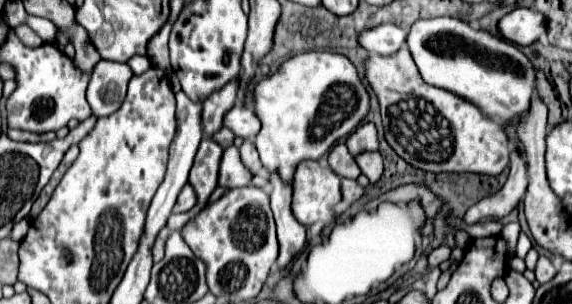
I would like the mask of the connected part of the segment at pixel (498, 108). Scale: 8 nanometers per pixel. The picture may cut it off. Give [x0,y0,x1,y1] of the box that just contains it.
[407,18,537,156]

